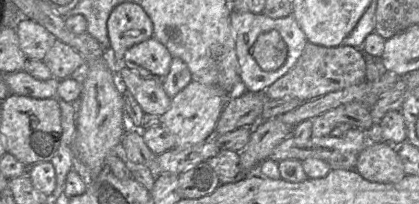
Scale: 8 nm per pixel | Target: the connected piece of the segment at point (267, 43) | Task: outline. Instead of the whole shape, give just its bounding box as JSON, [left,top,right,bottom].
[251,30,288,72]

